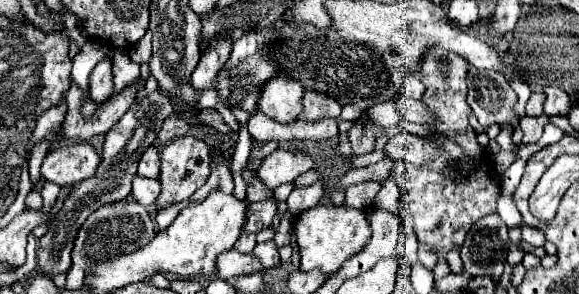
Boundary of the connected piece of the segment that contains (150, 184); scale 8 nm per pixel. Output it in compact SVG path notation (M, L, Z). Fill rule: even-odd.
M134 178L134 198L138 204L142 206L156 206L158 200L158 192L160 192L160 184L150 180L150 178Z

